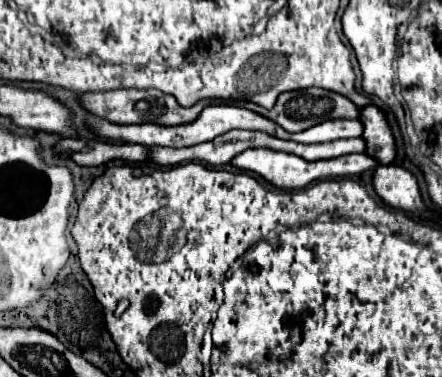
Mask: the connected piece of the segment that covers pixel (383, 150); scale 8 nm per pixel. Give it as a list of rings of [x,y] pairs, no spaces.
[[[368,106],[362,108],[360,120],[364,124],[362,138],[368,144],[366,152],[380,164],[392,164],[396,160],[396,140],[388,124],[386,112],[380,110],[378,106]]]

